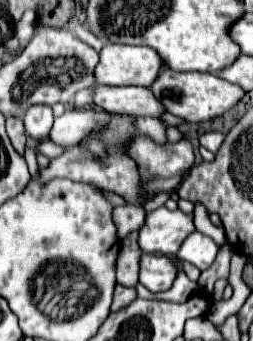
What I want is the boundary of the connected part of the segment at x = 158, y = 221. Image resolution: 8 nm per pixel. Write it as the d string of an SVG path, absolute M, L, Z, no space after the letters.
M159 207L147 215L141 227L139 247L143 253L177 253L193 231L193 215L181 209L169 211L167 207Z

